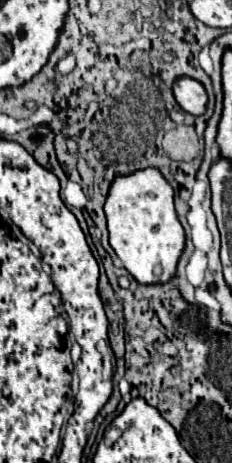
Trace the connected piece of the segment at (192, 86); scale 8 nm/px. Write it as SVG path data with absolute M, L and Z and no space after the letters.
M184 75L176 77L176 81L172 85L172 93L184 111L188 111L192 115L204 113L206 103L208 103L208 95L206 95L200 81L196 81L192 77L184 77Z

